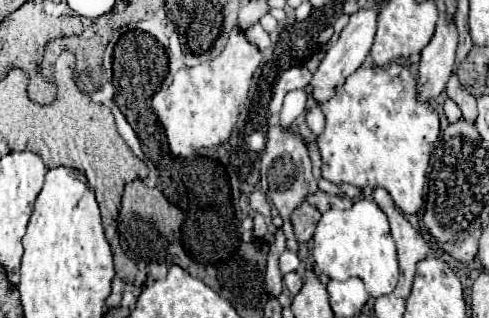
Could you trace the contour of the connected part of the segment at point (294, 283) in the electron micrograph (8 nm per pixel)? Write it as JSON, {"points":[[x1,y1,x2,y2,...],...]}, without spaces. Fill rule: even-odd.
{"points":[[287,273,283,277,283,281,285,281,285,285,287,285,287,289,289,289,291,295,297,295,299,289,301,289,301,285,303,285,303,279,297,273]]}

